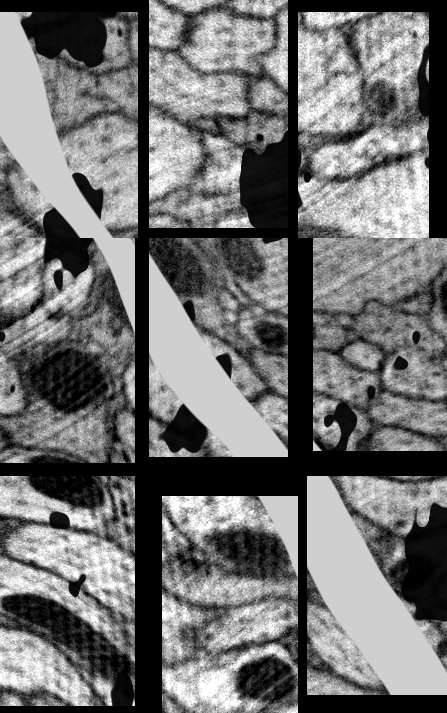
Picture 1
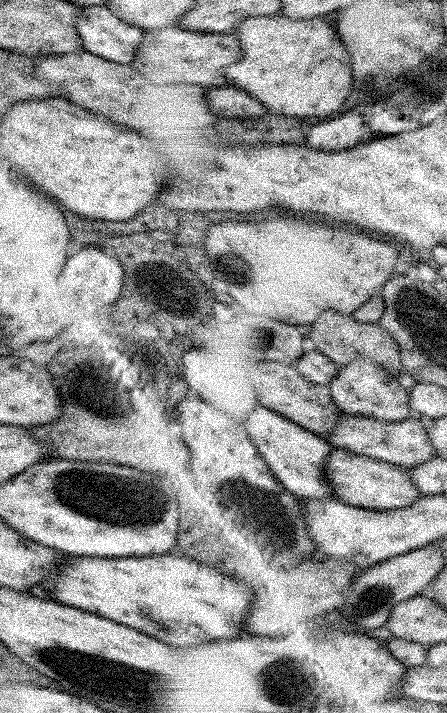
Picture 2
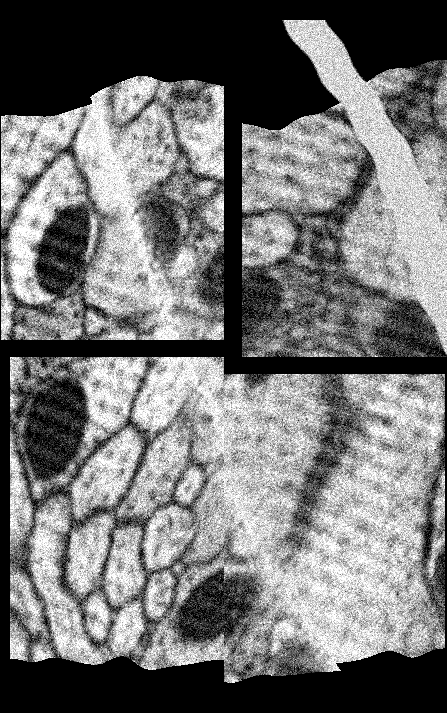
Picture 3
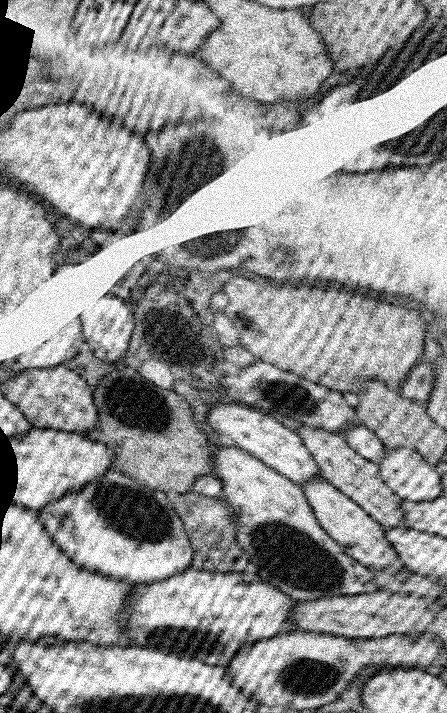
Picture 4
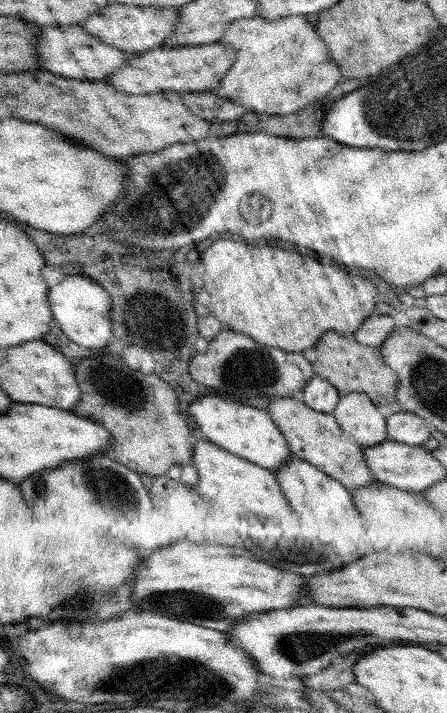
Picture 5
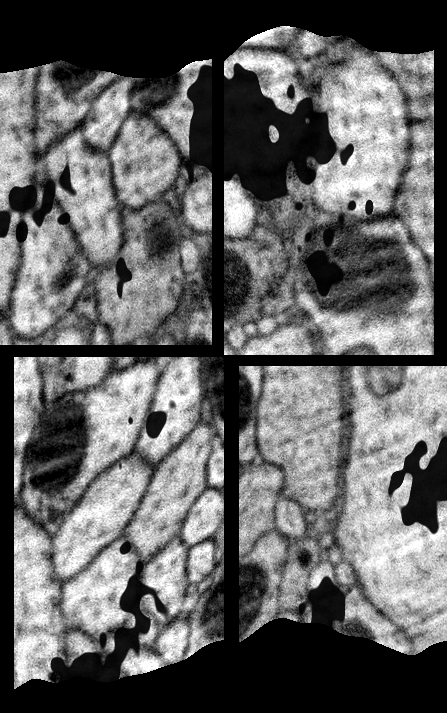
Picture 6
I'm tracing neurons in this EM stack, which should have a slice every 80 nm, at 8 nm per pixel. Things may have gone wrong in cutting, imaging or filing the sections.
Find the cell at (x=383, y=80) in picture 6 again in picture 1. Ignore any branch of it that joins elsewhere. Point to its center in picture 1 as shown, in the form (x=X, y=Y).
(x=130, y=175)

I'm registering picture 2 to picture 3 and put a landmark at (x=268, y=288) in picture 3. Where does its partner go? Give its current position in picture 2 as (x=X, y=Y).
(x=143, y=275)

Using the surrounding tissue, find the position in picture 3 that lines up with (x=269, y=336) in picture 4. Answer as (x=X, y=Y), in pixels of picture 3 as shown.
(x=246, y=384)

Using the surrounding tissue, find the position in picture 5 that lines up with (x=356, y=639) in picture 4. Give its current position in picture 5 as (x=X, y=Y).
(x=342, y=611)

